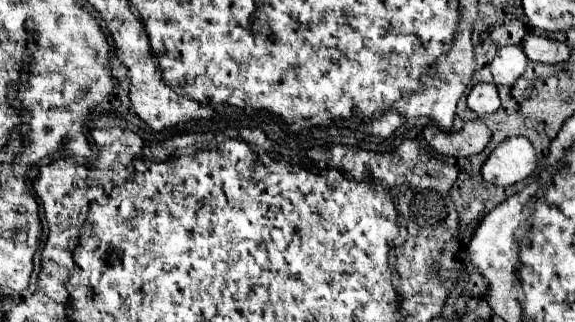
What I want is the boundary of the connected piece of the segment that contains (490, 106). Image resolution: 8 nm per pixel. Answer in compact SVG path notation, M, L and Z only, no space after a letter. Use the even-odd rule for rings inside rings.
M477 83L467 97L467 105L471 111L475 111L479 115L495 113L501 105L499 95L497 95L497 87L493 83Z

